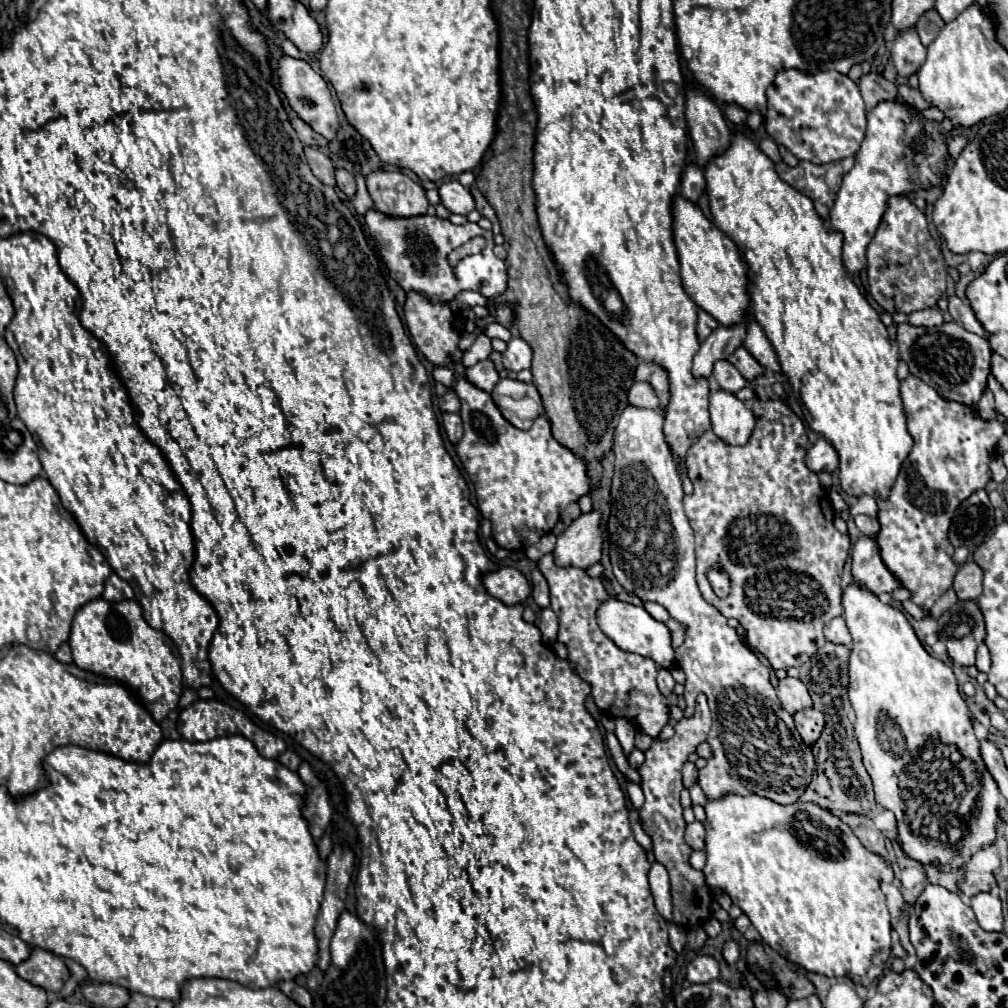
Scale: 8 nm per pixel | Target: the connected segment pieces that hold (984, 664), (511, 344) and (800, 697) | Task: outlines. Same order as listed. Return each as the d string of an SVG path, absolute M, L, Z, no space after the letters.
M979 644L979 648L977 648L977 662L975 662L975 666L977 666L977 670L979 670L979 672L987 672L987 670L989 670L989 666L991 666L989 650L987 650L987 646L985 646L985 644Z
M511 338L503 352L503 366L515 372L531 368L531 346L523 338Z
M783 678L777 684L777 696L781 700L781 706L789 712L795 714L797 710L809 708L811 706L811 696L807 686L799 678Z

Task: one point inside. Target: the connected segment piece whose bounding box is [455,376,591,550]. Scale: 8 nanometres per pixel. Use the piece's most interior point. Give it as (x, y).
(524, 478)

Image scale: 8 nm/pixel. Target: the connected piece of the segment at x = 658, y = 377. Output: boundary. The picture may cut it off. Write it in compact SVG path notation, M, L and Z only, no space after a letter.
M639 362L637 366L637 378L635 380L643 380L643 382L649 382L655 390L657 390L657 396L661 400L661 408L665 410L669 406L669 400L671 400L671 392L669 392L669 374L663 366L655 364L655 362Z

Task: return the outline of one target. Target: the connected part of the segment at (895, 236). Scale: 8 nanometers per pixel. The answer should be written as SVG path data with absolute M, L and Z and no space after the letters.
M897 196L889 200L889 208L867 246L867 280L869 280L869 292L873 300L887 310L889 314L905 312L911 314L915 310L925 310L937 306L937 300L945 294L947 286L947 268L943 264L943 256L937 248L937 242L929 234L929 226L925 220L925 214L905 196Z

